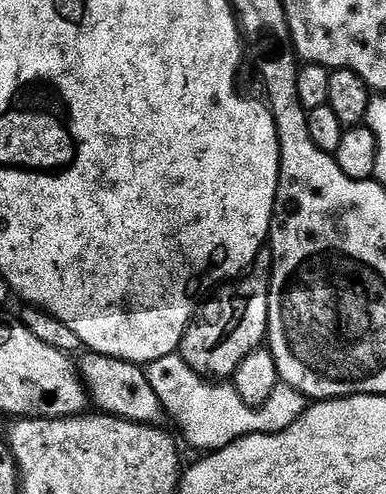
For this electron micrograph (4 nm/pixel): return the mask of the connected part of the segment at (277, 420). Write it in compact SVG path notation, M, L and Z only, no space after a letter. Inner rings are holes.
M179 354L158 358L146 365L148 381L158 394L169 421L180 427L184 440L200 454L217 452L230 446L244 436L253 436L259 432L281 432L290 427L310 407L310 400L297 388L280 382L274 386L274 392L260 408L251 408L239 397L231 383L213 382L207 376L201 376L188 365Z

